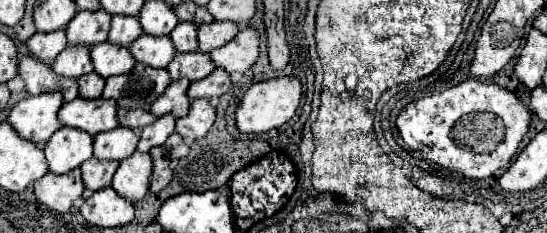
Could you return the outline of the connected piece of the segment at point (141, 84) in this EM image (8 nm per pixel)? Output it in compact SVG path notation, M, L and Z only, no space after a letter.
M135 64L131 72L127 74L121 74L121 76L111 76L105 80L105 88L103 88L103 94L101 98L111 98L117 102L117 108L127 108L127 110L133 110L133 108L149 108L153 104L155 98L159 98L165 88L169 86L169 74L167 70L157 70L157 68L151 68L151 66L145 66L145 64Z

